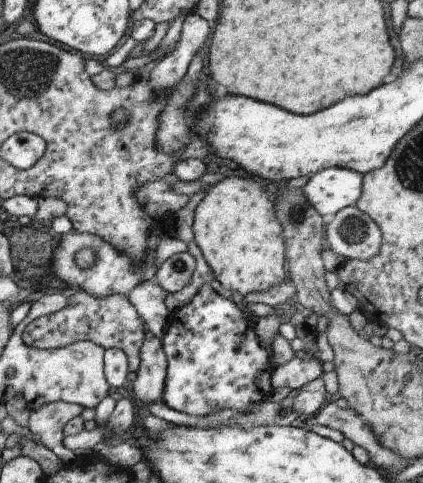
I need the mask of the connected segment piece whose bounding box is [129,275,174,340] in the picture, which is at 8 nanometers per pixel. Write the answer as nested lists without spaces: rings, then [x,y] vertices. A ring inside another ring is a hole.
[[[157,275],[150,281],[139,284],[129,295],[148,324],[150,333],[164,339],[172,327],[170,318],[174,317],[166,300],[170,292],[158,282]]]

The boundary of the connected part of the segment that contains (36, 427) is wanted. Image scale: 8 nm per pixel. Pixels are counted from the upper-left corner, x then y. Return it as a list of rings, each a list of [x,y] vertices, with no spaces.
[[[70,402],[45,404],[33,411],[29,428],[40,438],[42,445],[55,450],[66,464],[77,464],[76,454],[64,446],[67,424],[84,412],[84,406]]]

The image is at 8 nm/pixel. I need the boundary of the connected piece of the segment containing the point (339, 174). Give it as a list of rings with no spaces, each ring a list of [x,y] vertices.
[[[330,167],[313,175],[301,189],[320,216],[331,217],[361,198],[362,174]]]

